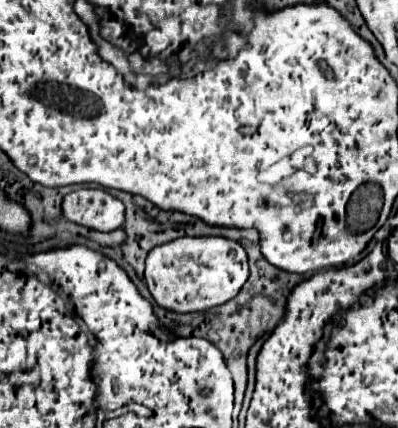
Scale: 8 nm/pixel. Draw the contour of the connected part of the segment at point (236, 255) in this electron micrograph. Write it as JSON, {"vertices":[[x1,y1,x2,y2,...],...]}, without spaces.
{"vertices":[[203,236,203,238,177,238,171,244,155,246,145,262,145,282,155,298,155,302,167,310,173,312,203,312,213,306,221,306,223,302,231,300,235,292,241,290,241,286,249,278,249,266,247,266,247,254,241,244,221,238,221,236]]}

